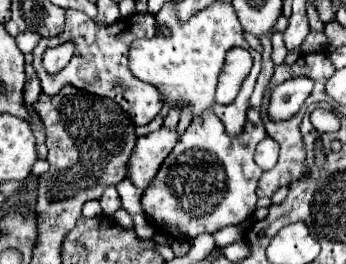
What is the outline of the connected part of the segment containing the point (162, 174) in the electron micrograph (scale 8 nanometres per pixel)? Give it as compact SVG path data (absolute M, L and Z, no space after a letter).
M270 36L260 40L264 46L262 52L262 72L258 76L254 94L250 98L248 122L244 132L238 138L228 138L222 122L214 112L204 112L196 118L174 146L174 150L164 160L156 180L142 194L144 214L152 220L156 228L166 232L174 240L192 240L204 232L216 232L224 226L242 224L256 208L256 188L262 176L262 168L254 162L254 148L264 140L266 128L262 122L262 98L268 90L276 64L272 62L272 44Z

